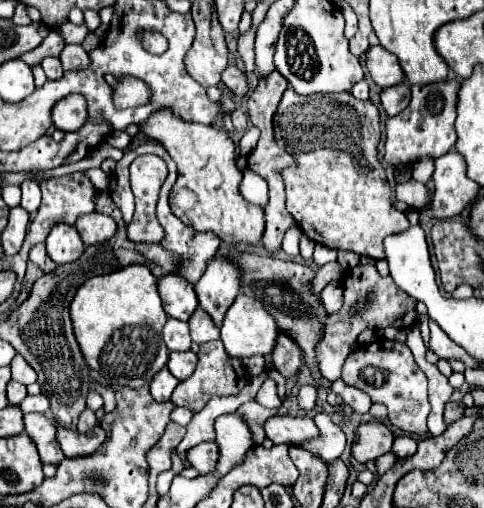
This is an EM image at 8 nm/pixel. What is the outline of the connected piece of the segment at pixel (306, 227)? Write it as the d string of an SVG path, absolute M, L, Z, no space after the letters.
M287 87L283 97L281 97L281 103L273 115L273 131L275 131L275 141L279 147L283 147L287 153L295 155L295 159L299 161L297 167L287 167L281 171L281 177L283 177L283 183L285 183L285 191L287 191L287 211L293 215L295 223L301 227L301 231L315 243L321 243L325 247L331 247L331 249L345 249L345 251L353 251L353 253L359 253L359 255L367 255L367 257L373 257L373 259L385 259L385 251L383 251L383 239L389 237L389 235L395 235L395 233L403 233L407 231L409 227L409 221L407 221L407 215L399 209L393 207L391 203L391 187L387 183L387 177L385 177L385 171L381 167L381 163L377 161L377 143L379 143L379 111L377 107L371 103L371 101L359 101L355 99L351 93L327 93L327 95L299 95L295 93L293 87Z

